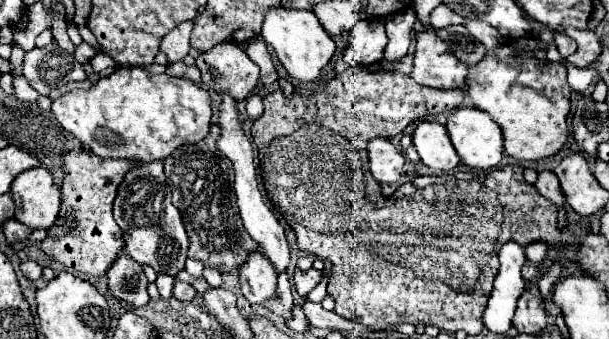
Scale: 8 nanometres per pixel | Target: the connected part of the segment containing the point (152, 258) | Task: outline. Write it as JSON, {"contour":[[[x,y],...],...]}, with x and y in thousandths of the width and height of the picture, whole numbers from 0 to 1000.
{"contour":[[[255,472],[209,507],[186,596],[186,643],[205,696],[205,749],[225,779],[248,785],[258,808],[291,814],[307,761],[310,702],[294,619],[281,602],[281,560],[271,537],[268,472]]]}

